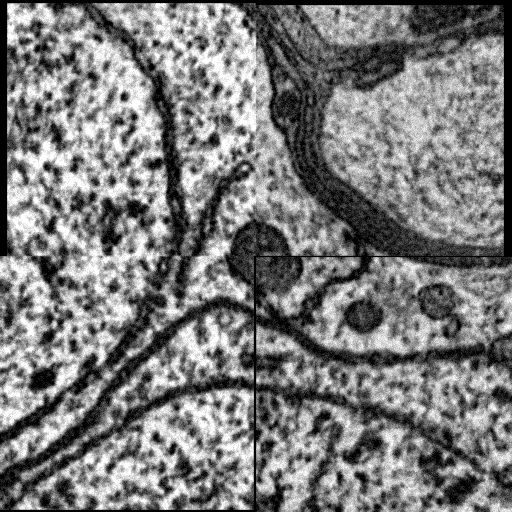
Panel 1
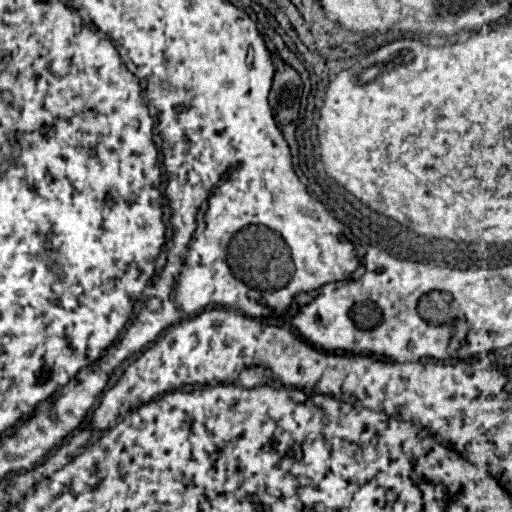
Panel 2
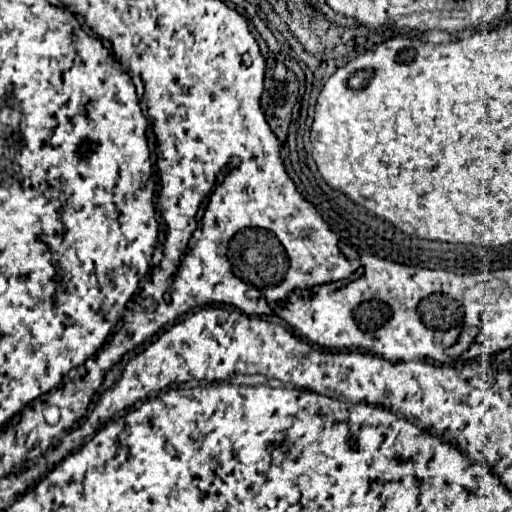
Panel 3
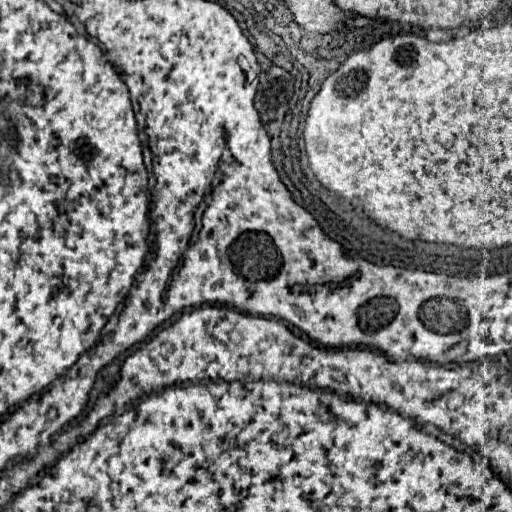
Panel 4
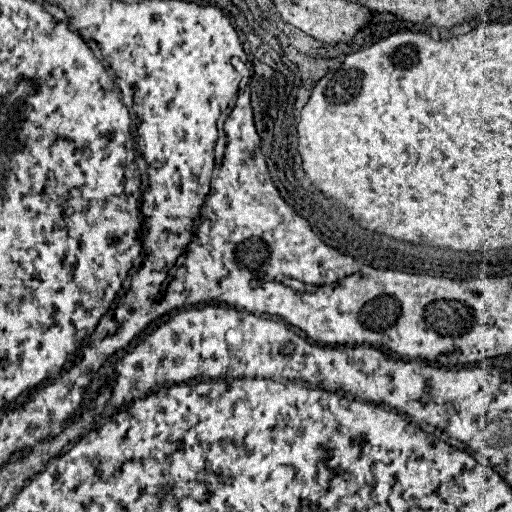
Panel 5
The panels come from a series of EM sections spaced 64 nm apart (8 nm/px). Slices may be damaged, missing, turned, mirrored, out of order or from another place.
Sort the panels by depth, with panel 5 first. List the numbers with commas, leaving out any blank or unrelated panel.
5, 4, 3, 2, 1

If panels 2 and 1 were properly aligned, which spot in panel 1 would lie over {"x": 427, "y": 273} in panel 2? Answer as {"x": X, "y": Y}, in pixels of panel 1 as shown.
{"x": 428, "y": 272}

